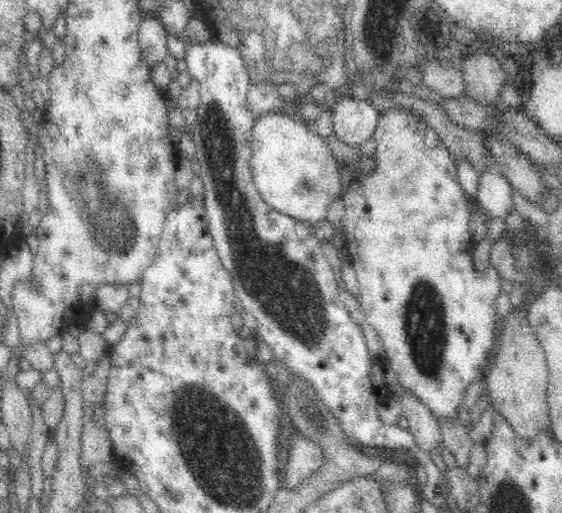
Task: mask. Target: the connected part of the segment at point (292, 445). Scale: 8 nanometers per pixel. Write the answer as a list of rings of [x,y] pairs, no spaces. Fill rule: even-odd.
[[[285,427],[283,435],[288,437],[289,449],[288,460],[281,475],[281,487],[294,489],[324,463],[324,452],[314,441],[300,436],[289,427]]]

